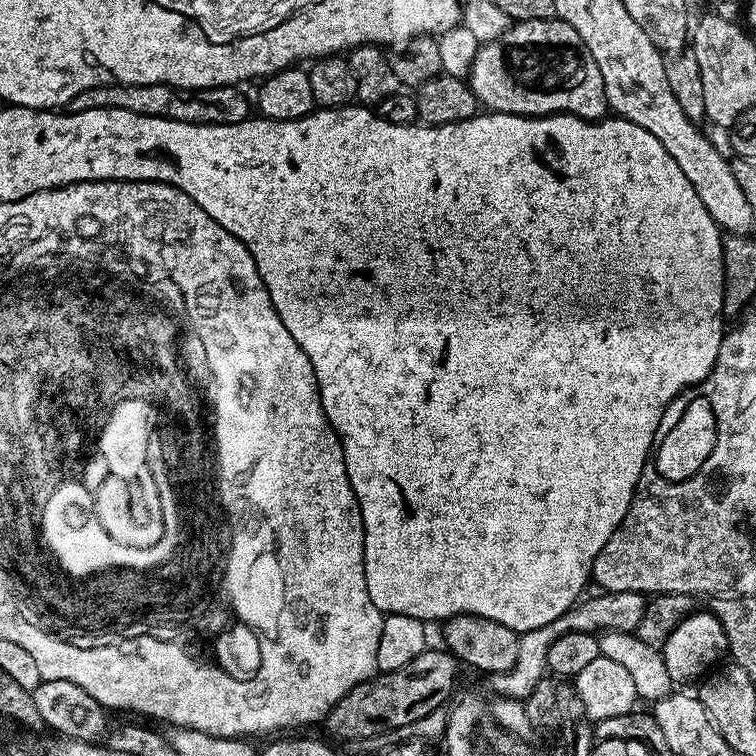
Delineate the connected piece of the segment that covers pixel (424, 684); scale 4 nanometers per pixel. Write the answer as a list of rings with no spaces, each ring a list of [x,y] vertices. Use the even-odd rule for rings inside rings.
[[[429,646],[414,662],[406,662],[406,666],[398,666],[398,670],[380,672],[371,680],[354,686],[346,698],[328,711],[322,721],[323,727],[328,727],[329,734],[340,740],[363,742],[371,736],[389,734],[395,728],[411,729],[412,724],[426,718],[426,714],[441,711],[453,695],[458,661],[451,652],[437,648]]]

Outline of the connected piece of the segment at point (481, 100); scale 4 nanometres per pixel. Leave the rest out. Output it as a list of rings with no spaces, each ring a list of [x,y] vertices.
[[[559,18],[521,20],[498,38],[480,44],[466,83],[476,95],[477,105],[490,112],[515,116],[567,114],[583,120],[602,120],[610,112],[598,62],[578,38],[578,30]]]

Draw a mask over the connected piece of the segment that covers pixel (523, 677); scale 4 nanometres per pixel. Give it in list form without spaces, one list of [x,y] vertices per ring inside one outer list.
[[[601,591],[600,596],[581,599],[566,614],[562,614],[554,622],[542,626],[538,630],[519,633],[518,658],[514,658],[514,666],[505,672],[491,673],[491,691],[497,696],[509,698],[527,698],[530,690],[538,686],[540,680],[545,679],[548,672],[546,654],[550,651],[550,642],[554,638],[562,638],[567,632],[590,632],[601,634],[603,632],[628,632],[635,633],[642,614],[646,614],[648,600],[642,592],[606,592]]]

